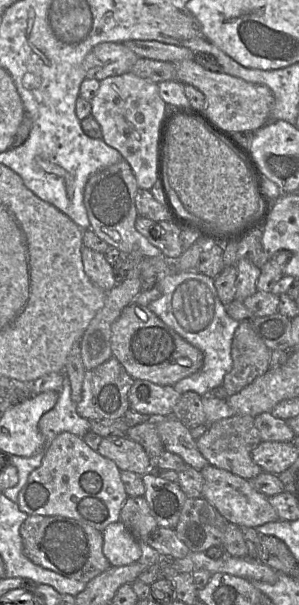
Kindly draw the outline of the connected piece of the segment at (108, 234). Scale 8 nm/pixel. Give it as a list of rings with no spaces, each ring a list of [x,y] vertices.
[[[122,159],[92,174],[84,189],[84,204],[90,221],[90,229],[111,247],[129,256],[155,257],[163,255],[136,229],[139,213],[136,208],[138,184],[130,164]]]

